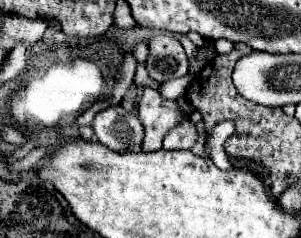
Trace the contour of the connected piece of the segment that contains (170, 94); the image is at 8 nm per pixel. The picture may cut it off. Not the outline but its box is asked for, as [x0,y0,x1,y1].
[160,75,188,99]

